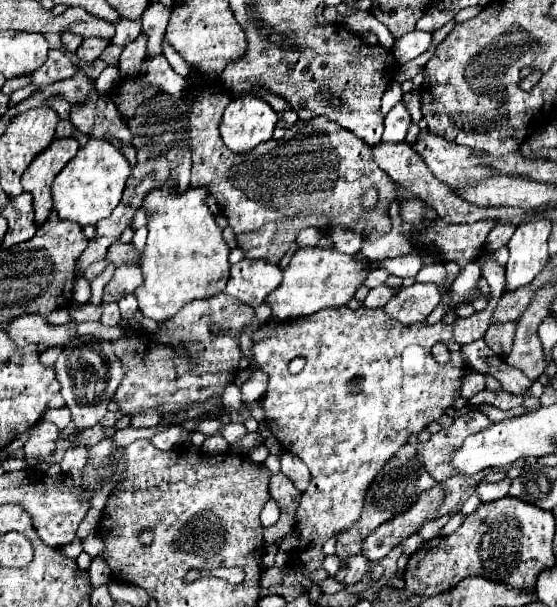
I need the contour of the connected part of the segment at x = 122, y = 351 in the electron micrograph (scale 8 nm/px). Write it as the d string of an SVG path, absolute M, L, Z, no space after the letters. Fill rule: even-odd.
M220 293L204 301L188 303L174 319L160 323L156 335L112 341L126 367L126 377L114 397L120 411L124 415L134 415L158 407L162 413L176 413L184 405L222 397L226 385L234 381L238 371L240 347L236 341L252 317L254 309L250 305ZM134 345L150 347L138 351ZM190 359L198 359L198 365L190 367Z

